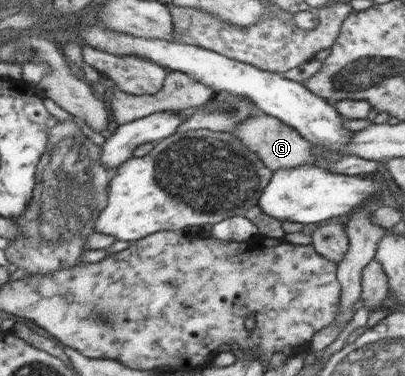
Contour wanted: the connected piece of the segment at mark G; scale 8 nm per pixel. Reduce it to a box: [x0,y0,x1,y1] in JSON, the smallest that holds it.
[228,113,317,173]

